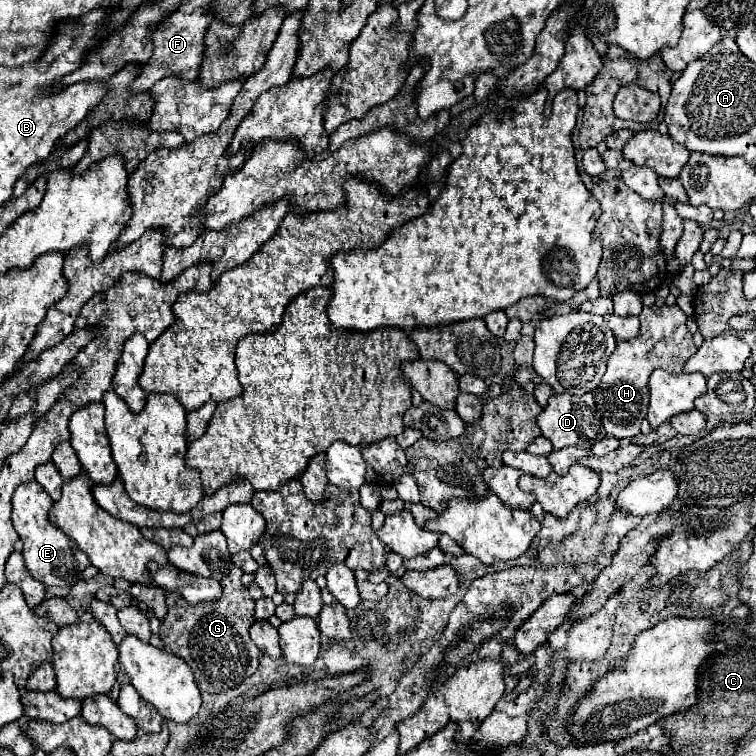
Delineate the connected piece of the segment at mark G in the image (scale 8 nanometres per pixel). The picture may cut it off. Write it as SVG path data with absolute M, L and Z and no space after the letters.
M233 565L229 575L221 581L223 597L219 601L203 603L203 605L187 605L179 593L167 593L169 613L161 625L161 641L169 647L171 653L185 659L185 663L193 669L197 687L209 693L221 693L241 685L247 677L257 671L257 663L261 651L249 637L249 627L253 625L253 607L247 587L241 583L243 571Z

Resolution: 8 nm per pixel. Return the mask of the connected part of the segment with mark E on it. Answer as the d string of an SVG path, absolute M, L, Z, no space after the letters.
M35 479L25 481L13 493L11 519L13 519L15 531L19 533L23 541L23 557L25 557L25 565L31 577L43 583L45 587L53 587L53 585L71 587L77 579L81 579L81 573L89 565L89 559L85 557L85 553L77 547L73 539L67 539L65 533L61 533L55 525L49 523L47 513L51 505L53 505L51 497Z

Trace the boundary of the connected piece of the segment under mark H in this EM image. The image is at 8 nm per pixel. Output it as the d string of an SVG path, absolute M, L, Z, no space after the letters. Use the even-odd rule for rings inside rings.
M651 305L645 307L639 315L641 329L639 335L627 341L617 343L615 353L607 361L607 371L603 381L593 391L597 409L603 419L603 427L609 437L619 441L629 441L639 435L639 425L647 417L647 379L655 369L665 369L669 373L681 373L685 361L697 351L693 337L685 325L687 317L679 305Z

